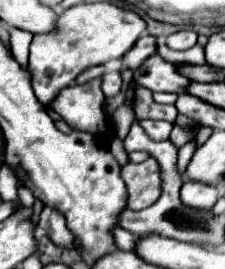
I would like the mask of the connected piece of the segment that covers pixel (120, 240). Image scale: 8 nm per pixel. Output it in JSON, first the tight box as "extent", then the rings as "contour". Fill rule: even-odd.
{"extent":[111,227,135,251],"contour":[[[117,227],[115,231],[111,231],[111,235],[115,235],[115,247],[121,251],[133,251],[131,247],[135,247],[135,235]]]}

